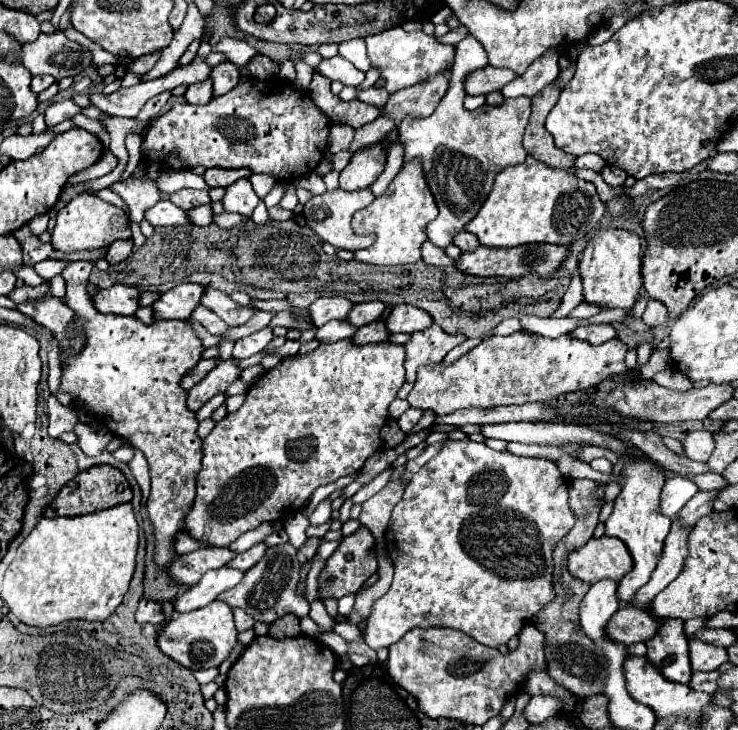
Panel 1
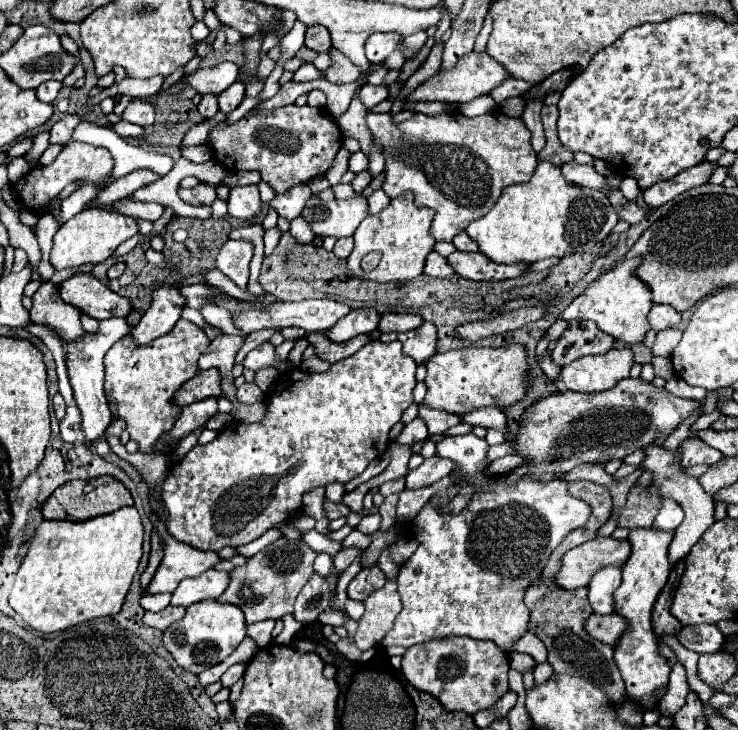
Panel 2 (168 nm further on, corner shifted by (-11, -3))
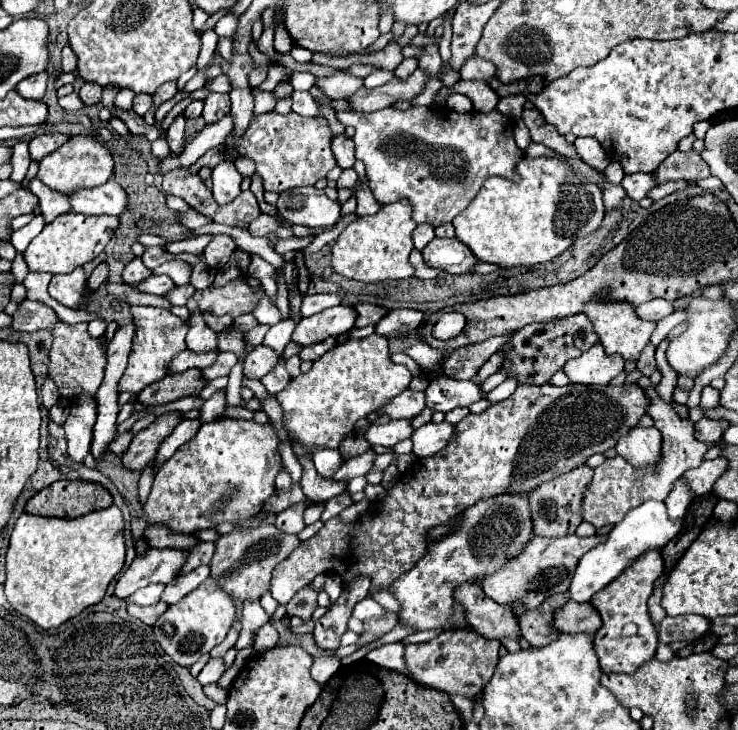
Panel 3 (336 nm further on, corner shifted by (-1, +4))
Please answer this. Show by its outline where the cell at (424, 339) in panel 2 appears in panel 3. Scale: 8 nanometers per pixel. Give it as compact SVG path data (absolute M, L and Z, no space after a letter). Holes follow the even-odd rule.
M391 309L391 313L375 325L375 331L385 337L411 337L417 333L421 321L423 313L417 309Z

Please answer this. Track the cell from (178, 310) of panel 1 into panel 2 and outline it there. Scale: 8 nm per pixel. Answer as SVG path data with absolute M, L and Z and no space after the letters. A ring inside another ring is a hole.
M157 284L151 294L153 302L143 314L139 324L131 330L131 336L137 346L149 344L157 336L171 332L183 310L183 296L171 284Z

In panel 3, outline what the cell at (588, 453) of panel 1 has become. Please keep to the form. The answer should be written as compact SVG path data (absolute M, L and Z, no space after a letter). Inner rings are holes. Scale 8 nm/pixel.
M653 387L645 389L645 393L649 395L649 415L655 421L655 427L661 431L663 435L663 459L661 465L655 471L637 471L629 465L629 461L625 461L621 455L613 457L613 459L605 459L603 465L599 465L595 469L593 481L585 493L585 501L583 501L583 519L593 523L597 529L603 525L615 525L617 521L621 521L627 511L635 509L637 505L655 499L655 501L663 501L669 495L669 489L673 485L673 481L677 477L681 477L687 469L699 467L703 461L703 455L707 453L709 445L701 443L699 439L695 439L695 431L693 431L693 421L689 419L679 419L679 415L673 411L673 407L669 403L665 403Z

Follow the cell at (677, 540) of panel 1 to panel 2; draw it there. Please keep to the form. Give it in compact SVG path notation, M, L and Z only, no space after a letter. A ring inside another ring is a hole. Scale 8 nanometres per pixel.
M649 444L647 448L643 448L643 452L645 452L645 460L643 460L643 468L647 470L647 472L651 472L653 474L653 484L659 488L659 494L663 496L663 498L671 498L671 500L675 500L681 508L683 508L683 512L685 512L685 520L681 522L681 526L675 530L675 536L673 536L673 542L671 542L671 546L669 546L669 560L671 560L671 564L675 564L677 560L681 560L681 558L685 558L687 554L689 554L689 550L691 550L691 546L703 536L703 532L715 522L715 518L713 518L713 496L709 496L703 488L701 488L701 484L697 482L697 478L693 478L693 476L689 476L689 474L685 474L685 470L679 466L679 462L677 462L677 452L675 450L667 450L667 448L663 448L663 446L659 446L659 444Z

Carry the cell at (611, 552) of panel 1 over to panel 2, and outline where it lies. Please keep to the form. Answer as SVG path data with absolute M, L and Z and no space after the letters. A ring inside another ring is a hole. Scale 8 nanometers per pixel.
M593 538L577 548L571 548L561 558L561 568L555 574L555 584L565 590L577 590L587 586L591 576L603 566L623 566L631 554L629 540Z

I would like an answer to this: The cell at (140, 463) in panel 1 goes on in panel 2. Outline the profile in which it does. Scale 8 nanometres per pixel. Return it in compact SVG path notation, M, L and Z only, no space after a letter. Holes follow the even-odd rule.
M151 513L150 520L161 538L165 540L165 556L145 588L145 594L159 594L159 592L173 592L181 580L185 578L195 578L201 572L213 568L219 560L217 552L199 552L187 544L179 544L175 538L167 536L165 524L157 518L157 515Z

